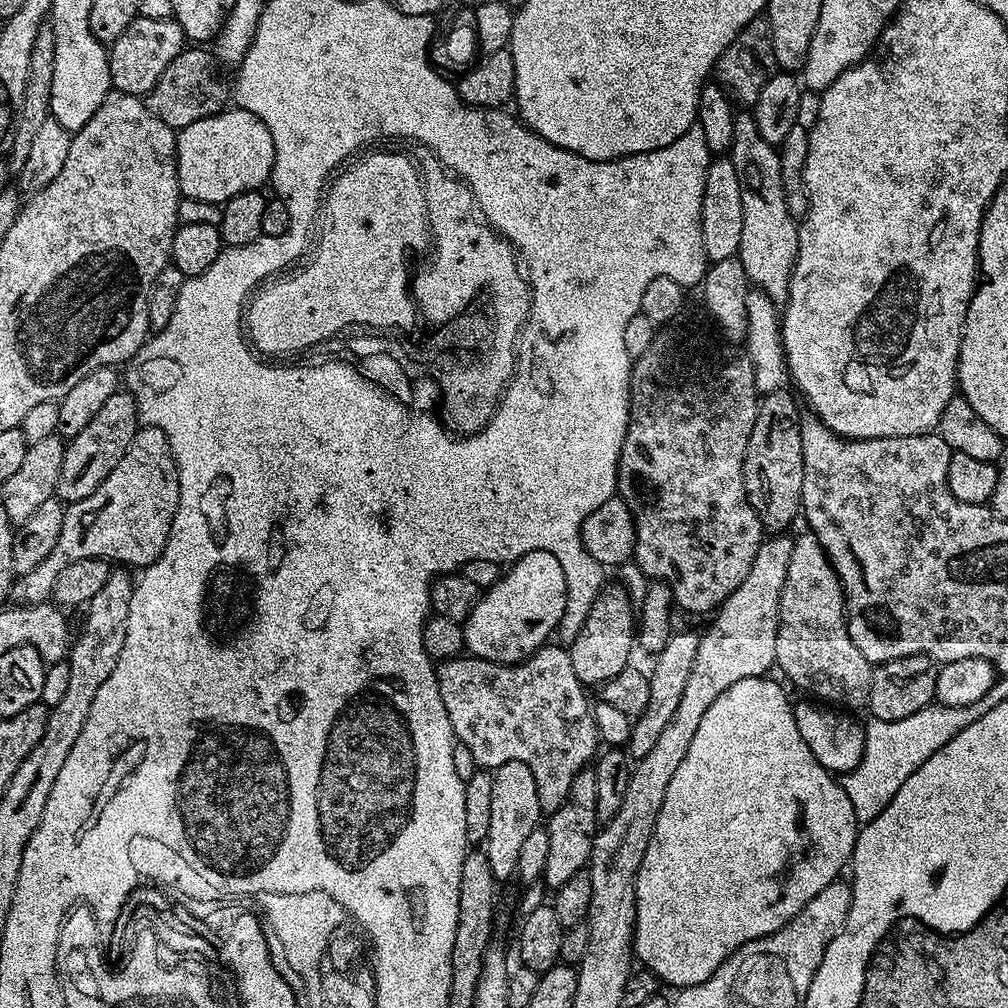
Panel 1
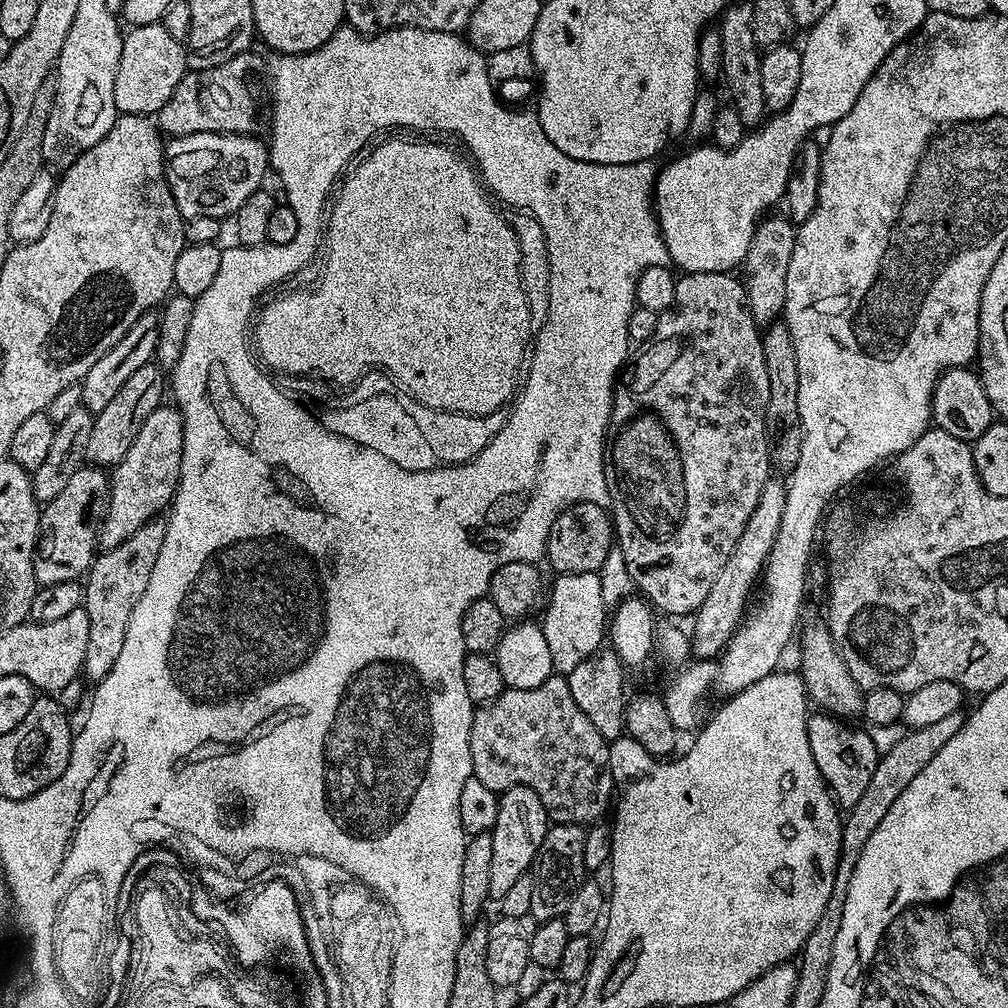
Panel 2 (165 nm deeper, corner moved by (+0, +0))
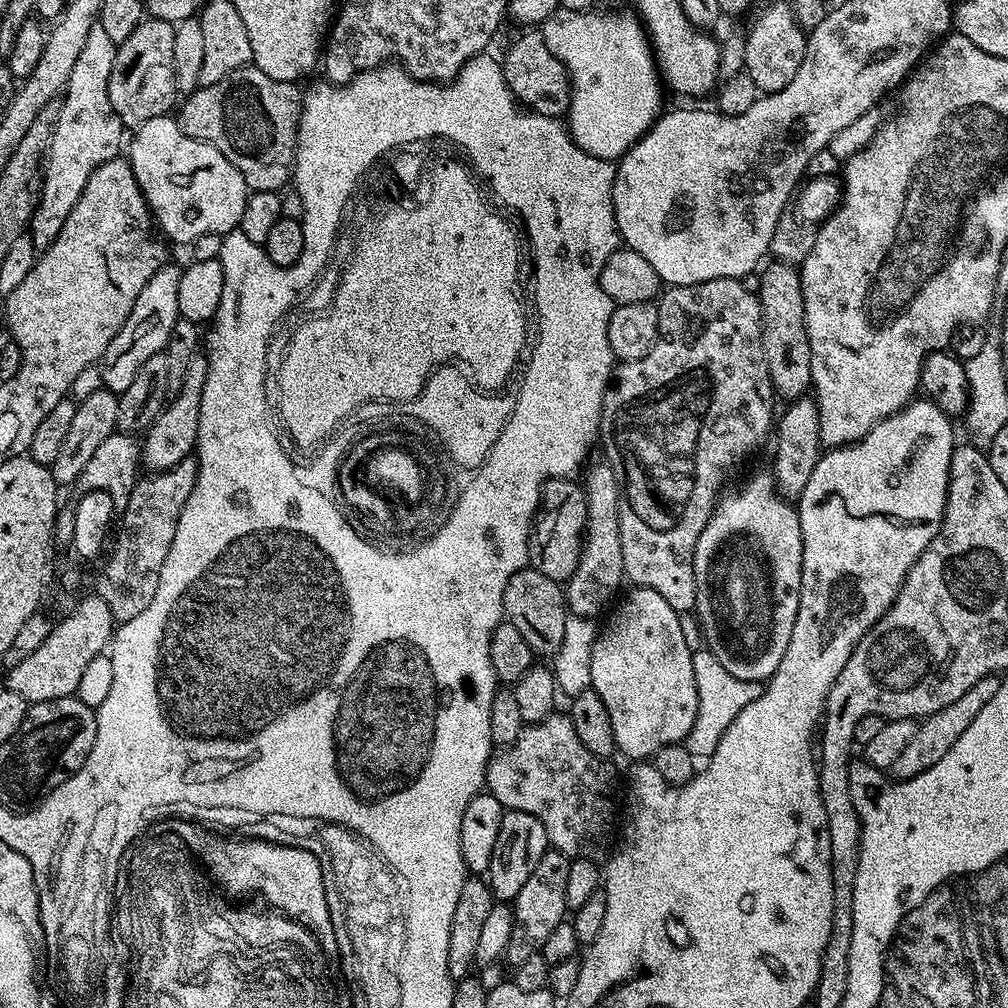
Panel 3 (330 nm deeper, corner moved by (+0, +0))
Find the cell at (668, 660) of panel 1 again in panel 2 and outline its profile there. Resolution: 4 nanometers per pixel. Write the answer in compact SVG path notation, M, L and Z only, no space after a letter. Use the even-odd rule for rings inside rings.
M769 478L766 486L762 486L762 498L754 508L754 514L750 514L750 522L746 524L742 538L738 538L738 546L734 546L734 554L726 558L726 566L722 566L714 586L710 586L702 606L694 613L690 639L691 655L695 659L715 661L728 647L728 641L745 619L746 611L750 606L748 595L751 594L752 587L761 579L770 550L774 550L774 538L778 536L782 510L786 507L786 492L787 487L783 479Z

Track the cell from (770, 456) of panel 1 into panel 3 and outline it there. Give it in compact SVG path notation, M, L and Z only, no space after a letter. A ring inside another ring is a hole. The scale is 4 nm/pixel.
M772 262L769 265L768 269L765 267L759 273L759 276L761 275L758 295L760 298L760 313L762 314L762 350L766 358L773 393L779 399L781 396L784 402L791 402L797 400L799 396L807 395L812 386L810 338L806 338L806 306L802 298L802 282L800 281L799 271L790 264Z

